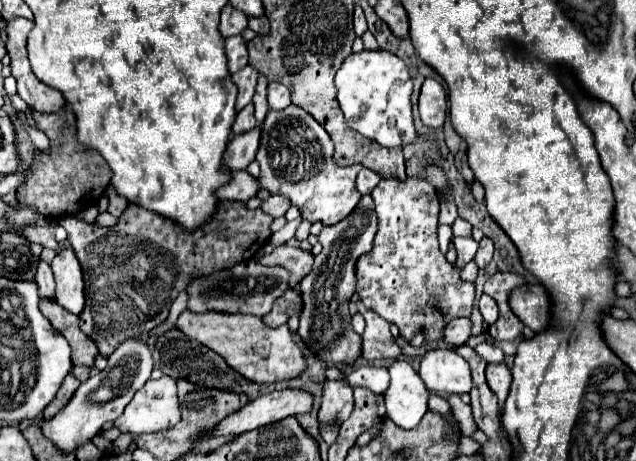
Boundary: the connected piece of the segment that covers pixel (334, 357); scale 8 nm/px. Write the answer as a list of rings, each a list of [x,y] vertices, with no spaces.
[[[364,194],[358,202],[358,208],[354,208],[354,212],[346,216],[346,220],[334,224],[334,228],[322,228],[322,234],[318,238],[322,244],[322,252],[314,258],[310,274],[300,282],[302,312],[298,334],[328,366],[348,366],[362,354],[362,338],[352,330],[348,302],[356,286],[356,262],[360,256],[372,250],[376,232],[378,216],[374,210],[374,202],[370,194]]]

